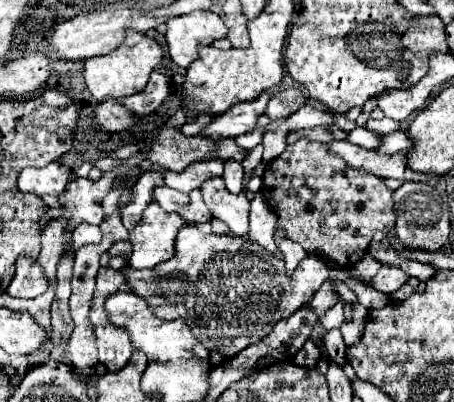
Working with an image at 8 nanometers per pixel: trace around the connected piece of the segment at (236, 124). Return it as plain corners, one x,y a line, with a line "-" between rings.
261,94
253,102
241,102
241,104
231,106
229,112
213,118
211,124
207,124
203,128
201,136
211,138
211,140
219,140
219,138
233,138
233,136
251,132
257,124
257,118
261,114
265,114
269,98
271,98
271,94

